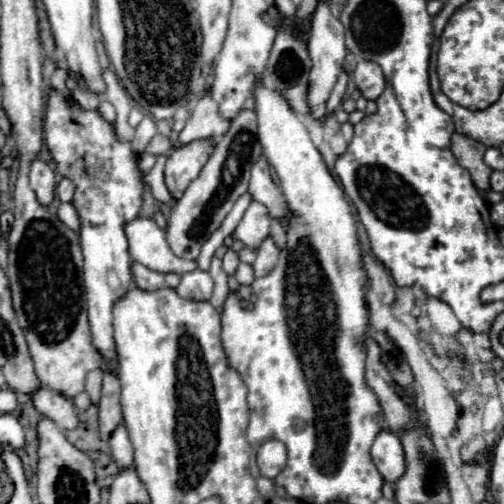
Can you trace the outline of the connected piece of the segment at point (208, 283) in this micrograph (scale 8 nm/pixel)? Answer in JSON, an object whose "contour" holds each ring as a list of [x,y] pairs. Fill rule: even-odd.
{"contour":[[[193,270],[181,276],[181,284],[177,286],[177,294],[187,300],[209,300],[213,290],[213,278],[209,272]]]}

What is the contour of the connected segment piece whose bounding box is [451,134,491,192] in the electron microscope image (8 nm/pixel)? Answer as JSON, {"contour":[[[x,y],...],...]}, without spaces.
{"contour":[[[453,134],[451,138],[451,150],[455,146],[455,158],[457,162],[469,170],[473,184],[479,190],[489,190],[489,176],[491,176],[491,168],[483,162],[483,154],[485,154],[485,146],[477,140],[471,140],[463,134]]]}

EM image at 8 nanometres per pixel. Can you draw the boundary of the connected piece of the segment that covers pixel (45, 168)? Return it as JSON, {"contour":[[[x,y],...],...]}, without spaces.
{"contour":[[[33,160],[29,164],[29,182],[31,182],[31,188],[35,190],[37,194],[37,200],[47,206],[51,204],[53,196],[55,196],[55,172],[51,170],[51,166],[47,162],[41,162],[41,160]]]}

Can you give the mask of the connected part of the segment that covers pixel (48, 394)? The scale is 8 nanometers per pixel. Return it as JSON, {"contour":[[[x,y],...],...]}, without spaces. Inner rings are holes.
{"contour":[[[39,388],[33,394],[33,404],[35,408],[51,418],[61,430],[75,430],[79,426],[79,414],[75,410],[75,404],[61,396],[59,392],[53,392],[51,388]]]}

